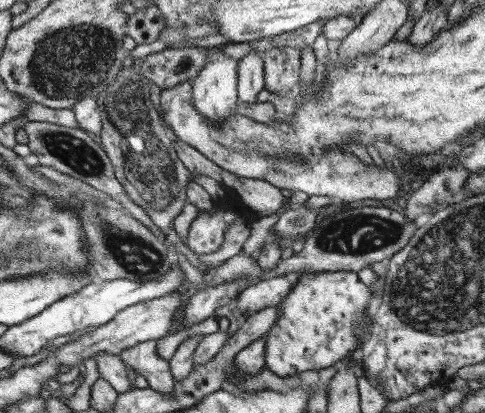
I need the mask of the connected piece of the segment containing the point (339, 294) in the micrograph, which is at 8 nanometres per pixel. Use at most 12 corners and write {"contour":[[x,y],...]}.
{"contour":[[355,272],[303,273],[265,332],[275,376],[360,352],[367,287]]}

